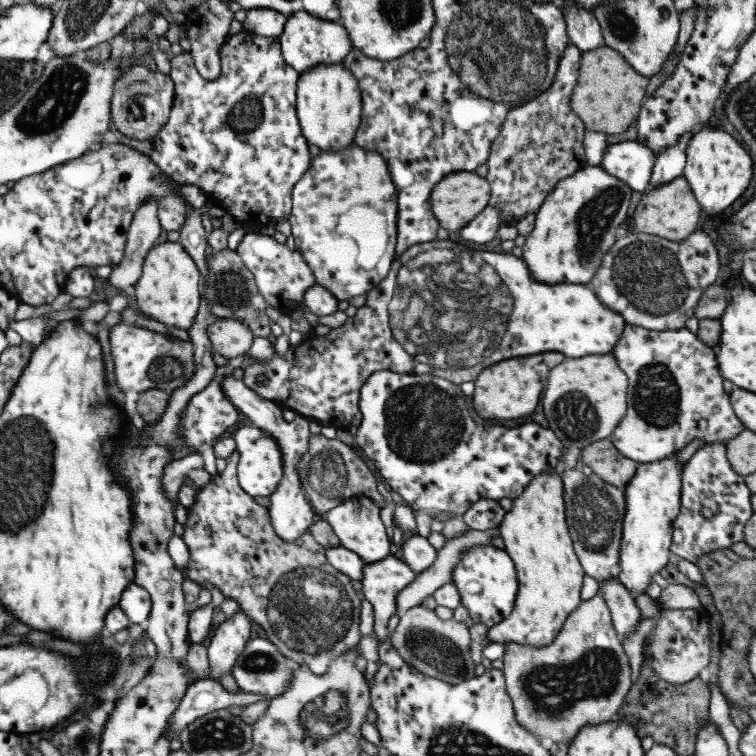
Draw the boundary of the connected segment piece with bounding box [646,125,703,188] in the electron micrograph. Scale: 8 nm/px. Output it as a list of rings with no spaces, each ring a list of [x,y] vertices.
[[[703,125],[693,126],[693,129],[680,134],[678,141],[674,145],[666,146],[666,149],[661,149],[654,155],[654,165],[646,188],[652,188],[652,186],[657,186],[682,176],[686,161],[687,141],[692,137],[692,134],[701,130],[702,127]]]

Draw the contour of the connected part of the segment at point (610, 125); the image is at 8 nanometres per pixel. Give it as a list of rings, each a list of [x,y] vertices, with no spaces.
[[[604,44],[581,52],[580,68],[569,98],[569,108],[585,124],[585,130],[621,134],[635,122],[644,100],[648,78],[637,74],[616,51]]]

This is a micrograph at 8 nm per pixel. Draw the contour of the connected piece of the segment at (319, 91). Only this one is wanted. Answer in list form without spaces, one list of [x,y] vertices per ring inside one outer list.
[[[342,63],[330,65],[315,65],[314,68],[298,74],[295,88],[295,110],[301,134],[306,141],[314,144],[321,151],[340,151],[354,142],[355,129],[361,120],[360,92],[355,77]]]

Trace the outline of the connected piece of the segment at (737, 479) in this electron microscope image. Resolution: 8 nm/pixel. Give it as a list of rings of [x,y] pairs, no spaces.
[[[704,444],[687,460],[681,468],[679,511],[671,523],[670,552],[691,564],[697,557],[717,549],[729,549],[731,544],[743,541],[742,530],[745,521],[753,514],[750,508],[750,492],[744,478],[731,470],[726,458],[724,444]]]

